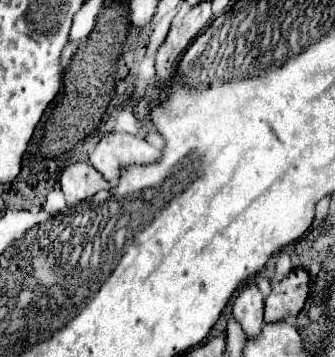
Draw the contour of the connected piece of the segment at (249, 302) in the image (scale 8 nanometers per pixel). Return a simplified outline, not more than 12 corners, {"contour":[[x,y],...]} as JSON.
{"contour":[[247,284],[233,316],[249,338],[263,326],[263,294]]}

